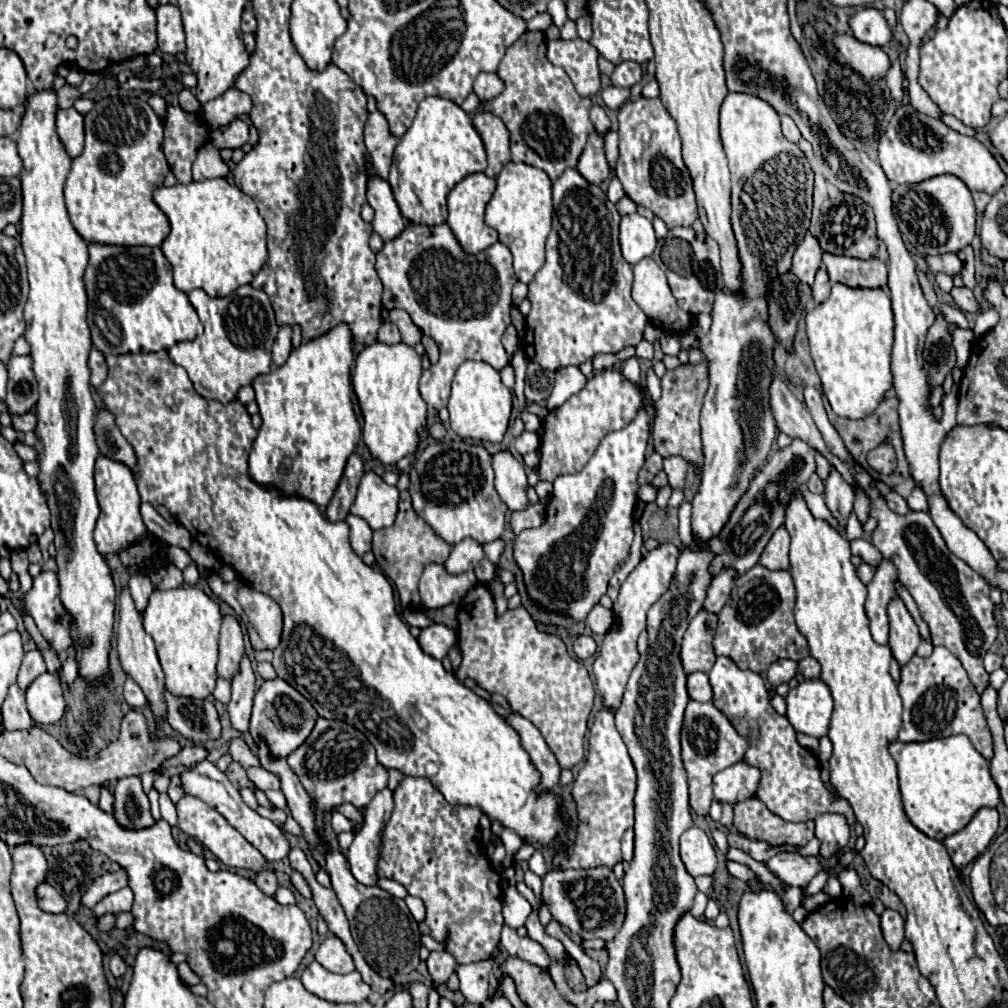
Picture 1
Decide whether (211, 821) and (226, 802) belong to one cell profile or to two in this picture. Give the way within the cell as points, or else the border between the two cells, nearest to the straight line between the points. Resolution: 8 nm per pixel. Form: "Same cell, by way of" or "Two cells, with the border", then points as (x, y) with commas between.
Two cells, with the border (184, 795), (196, 796), (203, 800), (203, 802), (206, 802), (206, 805), (214, 808), (233, 828), (236, 828), (253, 844), (268, 861)

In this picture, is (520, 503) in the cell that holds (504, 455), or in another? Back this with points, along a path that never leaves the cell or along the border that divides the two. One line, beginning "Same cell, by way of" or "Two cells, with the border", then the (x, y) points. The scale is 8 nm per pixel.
Same cell, by way of (505, 484)

